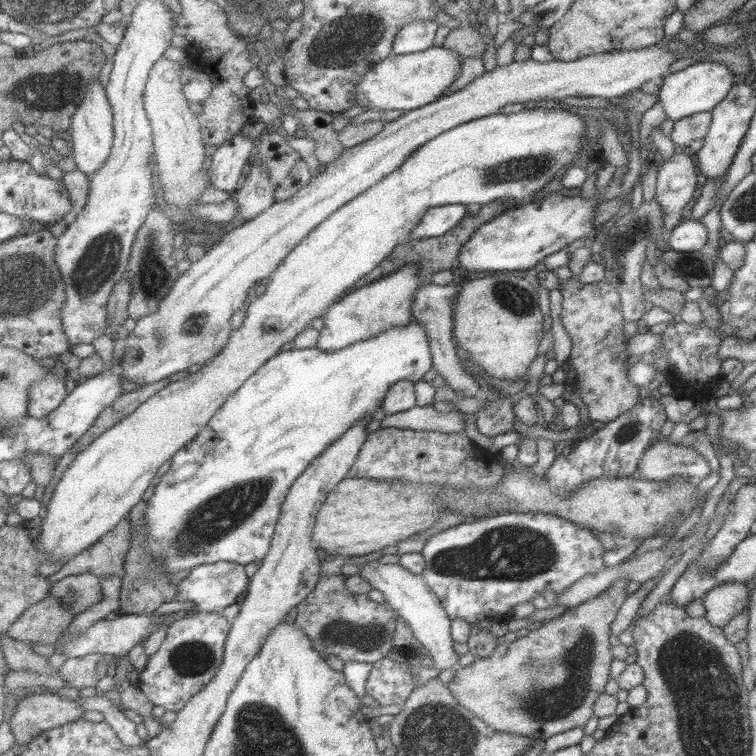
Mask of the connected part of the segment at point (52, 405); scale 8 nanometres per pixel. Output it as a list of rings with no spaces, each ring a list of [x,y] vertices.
[[[47,373],[43,379],[33,383],[31,390],[31,406],[29,415],[45,419],[53,410],[59,408],[63,401],[69,396],[67,388],[68,377],[61,378],[54,373]]]

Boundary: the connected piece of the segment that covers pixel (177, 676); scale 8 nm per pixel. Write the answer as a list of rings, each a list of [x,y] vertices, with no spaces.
[[[193,612],[173,621],[161,648],[147,658],[146,667],[139,672],[138,688],[156,706],[178,713],[218,674],[231,628],[230,619],[215,612]]]

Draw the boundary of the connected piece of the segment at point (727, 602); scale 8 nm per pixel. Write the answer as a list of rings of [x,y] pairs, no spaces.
[[[725,581],[713,587],[701,599],[704,617],[711,626],[723,628],[748,605],[748,594],[748,588],[742,582]]]

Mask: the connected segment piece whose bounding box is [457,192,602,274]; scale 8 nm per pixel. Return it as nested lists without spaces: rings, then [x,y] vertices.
[[[551,194],[536,202],[527,203],[481,226],[462,248],[458,269],[463,272],[506,272],[520,273],[535,268],[546,256],[557,253],[573,241],[590,234],[594,226],[594,208],[602,195],[595,194],[584,200]]]

